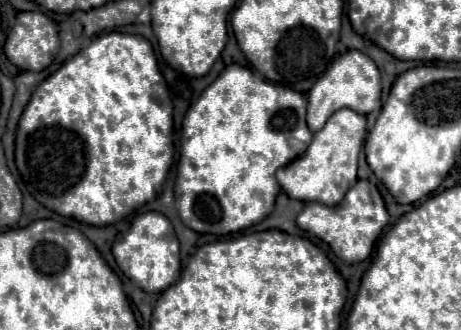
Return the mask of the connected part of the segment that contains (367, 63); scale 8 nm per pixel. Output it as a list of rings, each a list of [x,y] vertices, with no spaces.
[[[349,50],[349,52],[341,54],[339,58],[335,58],[335,62],[327,70],[327,74],[323,74],[323,78],[319,78],[315,82],[315,86],[309,90],[307,100],[309,100],[307,126],[313,132],[321,130],[325,126],[327,118],[341,108],[351,108],[357,114],[369,114],[373,110],[379,110],[381,108],[381,76],[379,76],[379,70],[367,54],[363,54],[359,50]]]

